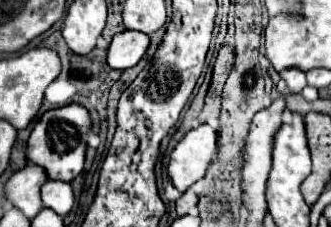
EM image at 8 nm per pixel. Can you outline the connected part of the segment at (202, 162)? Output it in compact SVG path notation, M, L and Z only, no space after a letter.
M202 124L190 130L172 150L168 162L168 176L176 190L184 192L194 182L204 178L208 166L212 164L214 152L218 148L218 134L208 126Z

